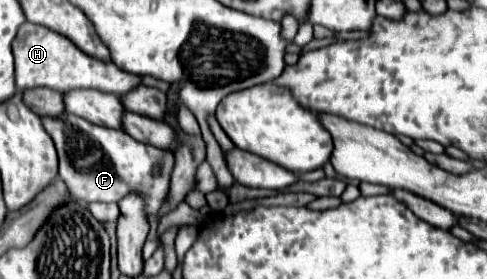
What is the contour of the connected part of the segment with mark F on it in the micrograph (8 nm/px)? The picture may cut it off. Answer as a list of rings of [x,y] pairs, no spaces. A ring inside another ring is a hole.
[[[62,113],[60,117],[42,117],[42,125],[56,145],[60,159],[60,177],[74,199],[82,203],[116,203],[126,193],[140,191],[146,199],[148,215],[156,215],[166,203],[170,191],[170,173],[174,165],[172,153],[134,141],[118,129],[106,129],[70,113]],[[156,165],[162,167],[162,175],[158,177],[152,175],[152,167]]]

